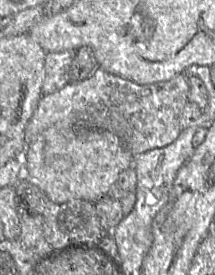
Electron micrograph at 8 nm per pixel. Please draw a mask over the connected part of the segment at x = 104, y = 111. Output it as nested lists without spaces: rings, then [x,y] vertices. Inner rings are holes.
[[[97,67],[93,74],[79,82],[68,82],[61,90],[42,95],[24,131],[25,150],[46,129],[85,127],[106,130],[117,135],[133,156],[165,147],[174,142],[182,131],[181,116],[189,98],[188,75],[178,74],[169,81],[139,85]]]

